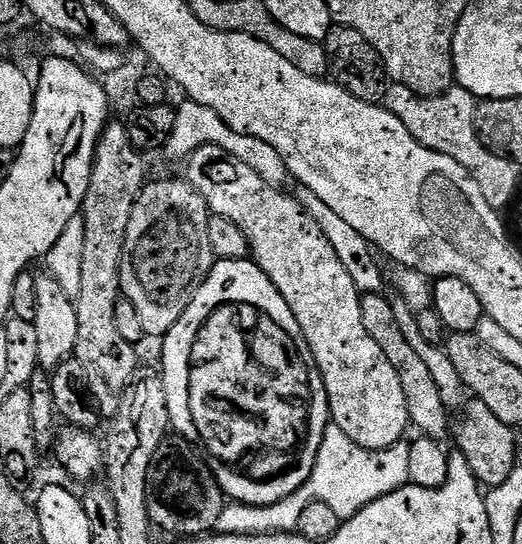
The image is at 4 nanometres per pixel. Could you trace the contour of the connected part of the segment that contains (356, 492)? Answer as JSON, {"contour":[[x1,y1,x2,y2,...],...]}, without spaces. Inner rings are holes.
{"contour":[[329,426,312,476,305,484,299,485,296,492,283,497,282,504,296,514,315,500,324,500,334,506,340,517,354,516,378,497,409,483,412,474,409,449,407,443,401,442,392,448,385,448,383,452,372,452,354,443,341,428]]}

